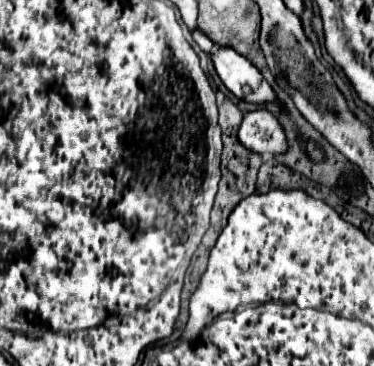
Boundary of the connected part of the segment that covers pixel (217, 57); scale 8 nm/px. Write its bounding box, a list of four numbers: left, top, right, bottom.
[192,28,276,104]

